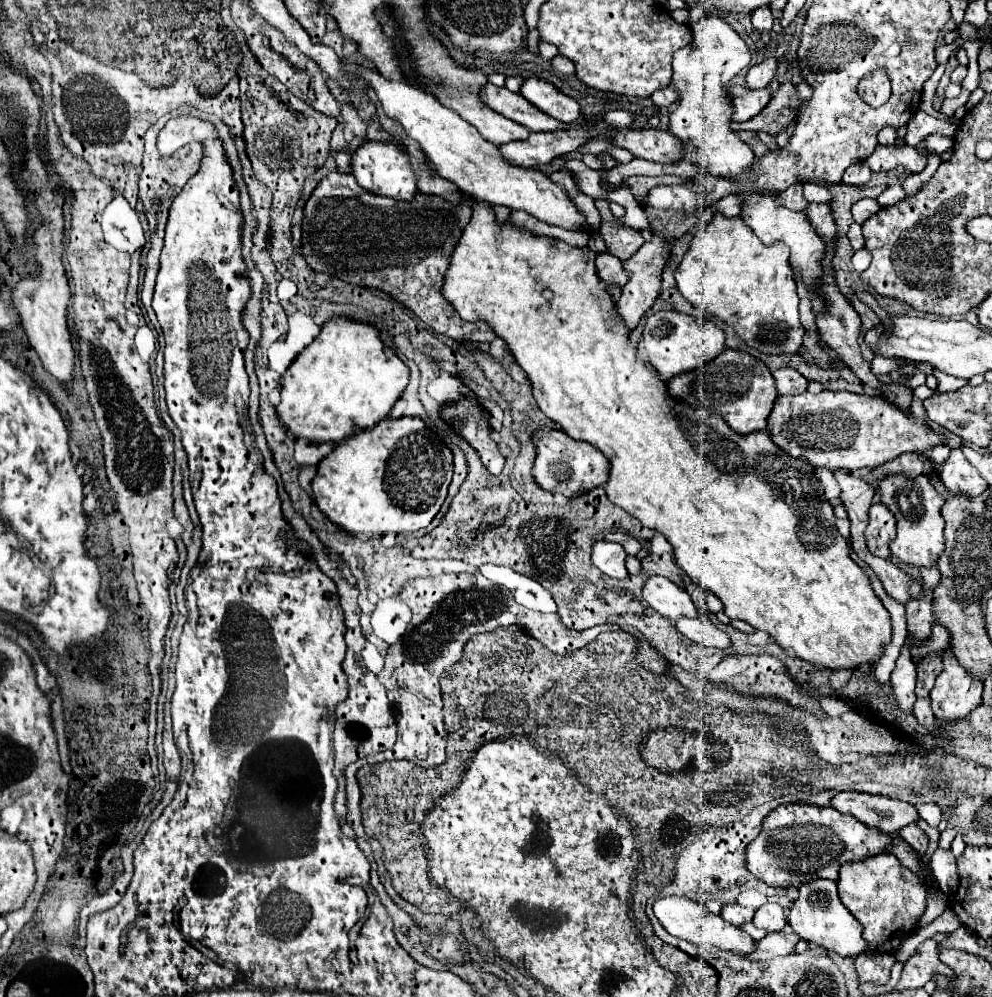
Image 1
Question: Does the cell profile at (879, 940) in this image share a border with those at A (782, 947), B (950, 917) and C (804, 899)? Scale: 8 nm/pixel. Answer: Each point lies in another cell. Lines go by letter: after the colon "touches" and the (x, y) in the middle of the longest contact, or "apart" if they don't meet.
A: apart
B: touches (909, 937)
C: touches (852, 916)

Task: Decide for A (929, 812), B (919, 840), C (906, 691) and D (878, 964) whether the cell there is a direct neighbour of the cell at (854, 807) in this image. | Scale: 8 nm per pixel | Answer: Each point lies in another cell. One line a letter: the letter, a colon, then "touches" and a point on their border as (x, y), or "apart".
A: touches (918, 812)
B: touches (905, 826)
C: apart
D: apart

